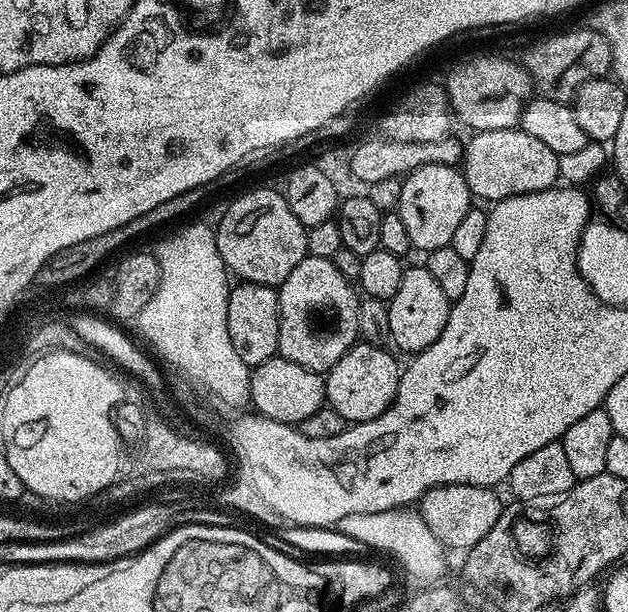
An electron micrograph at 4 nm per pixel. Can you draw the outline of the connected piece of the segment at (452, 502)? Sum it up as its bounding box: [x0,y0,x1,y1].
[420,484,504,551]

